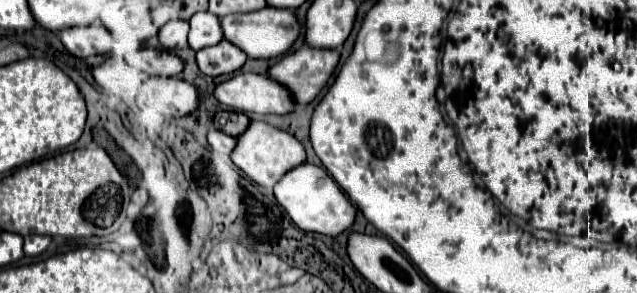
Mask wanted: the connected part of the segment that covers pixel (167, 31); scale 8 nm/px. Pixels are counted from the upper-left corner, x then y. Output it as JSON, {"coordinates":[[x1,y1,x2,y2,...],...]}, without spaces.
{"coordinates":[[169,21,159,29,159,41,165,49,183,49,187,45,189,23,187,21]]}

